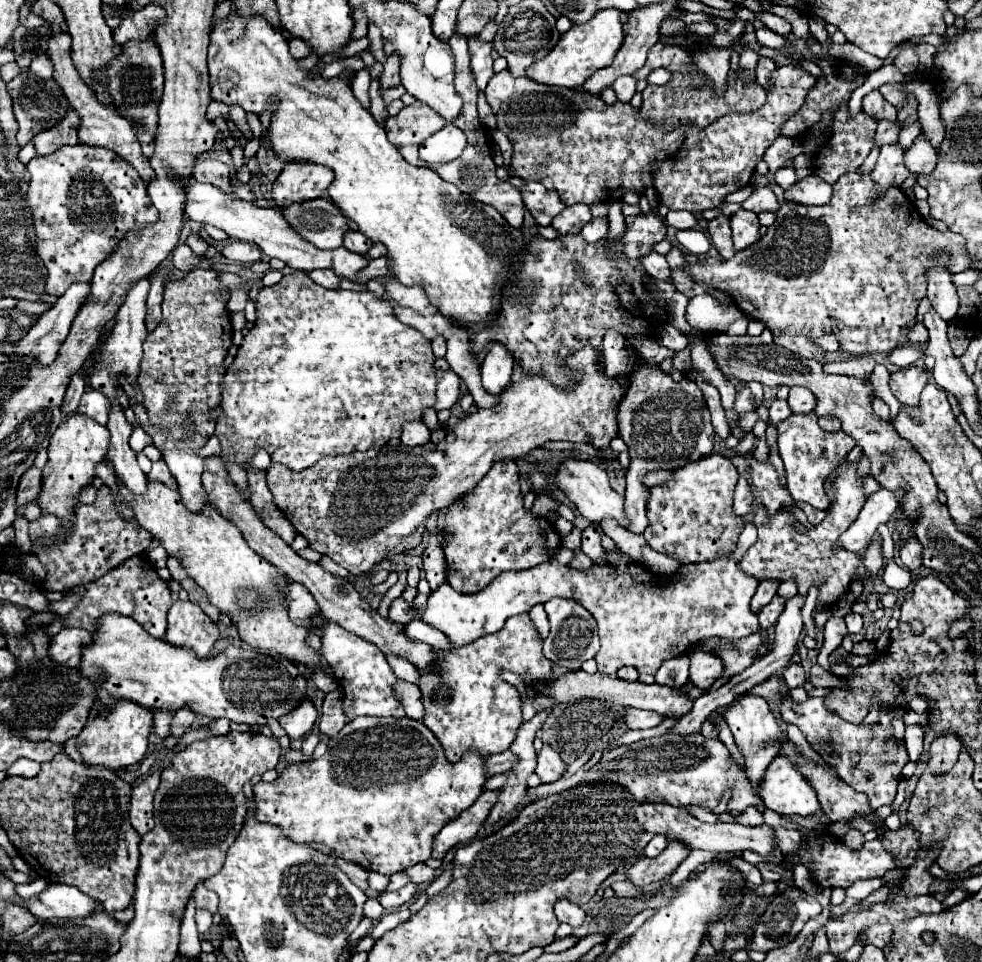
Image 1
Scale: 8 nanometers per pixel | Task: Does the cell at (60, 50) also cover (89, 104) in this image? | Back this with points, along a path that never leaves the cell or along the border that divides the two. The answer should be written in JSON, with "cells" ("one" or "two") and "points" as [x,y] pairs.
{"cells":"one","points":[[71,79]]}

